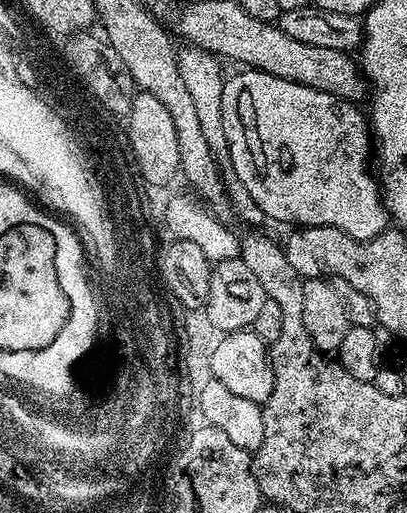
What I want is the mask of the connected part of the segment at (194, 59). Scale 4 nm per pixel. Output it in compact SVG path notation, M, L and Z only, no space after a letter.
M189 44L183 45L178 50L178 67L180 76L184 76L184 88L188 88L188 96L192 96L196 113L200 119L200 128L204 128L204 137L208 139L208 148L214 154L214 159L218 163L218 171L222 176L222 183L226 186L226 194L230 198L230 204L236 218L242 222L247 222L250 228L258 228L261 222L267 221L266 213L252 200L248 188L240 184L240 176L236 176L236 168L232 164L232 156L228 148L228 136L224 136L224 100L222 99L222 84L224 73L222 74L223 63L215 55L201 50L198 46Z

